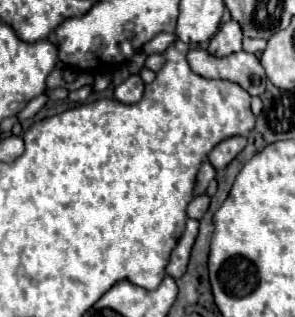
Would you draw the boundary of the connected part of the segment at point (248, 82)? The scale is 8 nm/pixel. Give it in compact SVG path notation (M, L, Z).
M191 50L185 58L189 60L193 72L203 78L231 80L245 88L251 96L259 96L265 92L267 76L255 54L237 52L225 58L215 58L205 50Z

